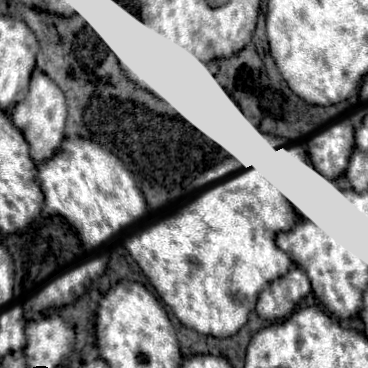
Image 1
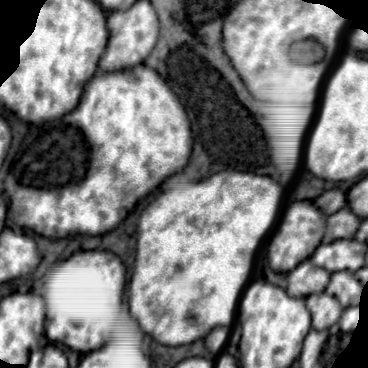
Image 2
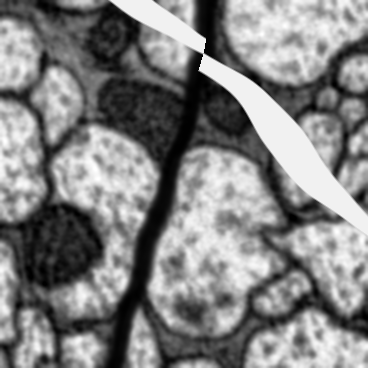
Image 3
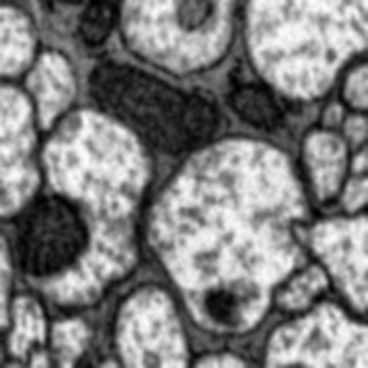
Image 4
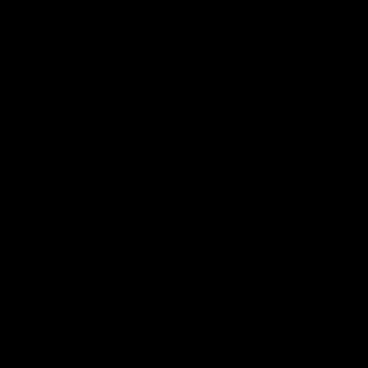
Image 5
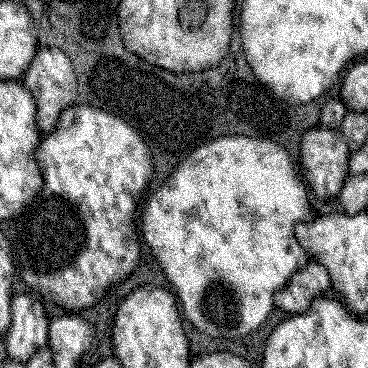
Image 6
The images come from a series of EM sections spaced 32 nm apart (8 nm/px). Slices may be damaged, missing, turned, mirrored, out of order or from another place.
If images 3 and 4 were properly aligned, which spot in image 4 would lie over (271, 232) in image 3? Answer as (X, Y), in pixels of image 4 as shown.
(297, 227)

